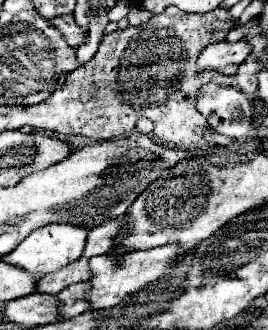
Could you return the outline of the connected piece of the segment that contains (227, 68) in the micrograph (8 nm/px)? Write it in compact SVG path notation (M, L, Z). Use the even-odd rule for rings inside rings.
M215 42L209 44L197 58L197 66L199 72L205 70L213 70L219 74L227 74L233 76L237 72L237 66L245 62L245 58L249 56L249 44L247 42Z

